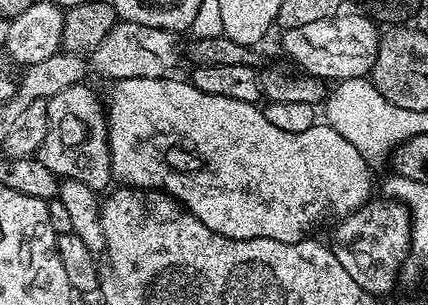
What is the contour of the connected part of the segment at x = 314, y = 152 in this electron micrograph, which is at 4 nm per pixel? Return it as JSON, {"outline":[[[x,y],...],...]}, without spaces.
{"outline":[[[185,78],[174,79],[119,79],[110,91],[110,100],[104,103],[106,125],[110,128],[110,169],[115,180],[135,189],[153,189],[164,191],[178,200],[187,211],[190,211],[208,229],[220,233],[225,239],[271,239],[284,243],[301,243],[303,239],[313,236],[314,230],[329,219],[341,221],[353,211],[359,211],[371,198],[370,167],[371,164],[352,145],[352,141],[344,141],[336,129],[328,125],[315,125],[304,132],[285,132],[272,125],[265,117],[261,106],[244,101],[232,101],[232,97],[216,97],[212,93],[204,93],[196,89],[193,83]]]}

